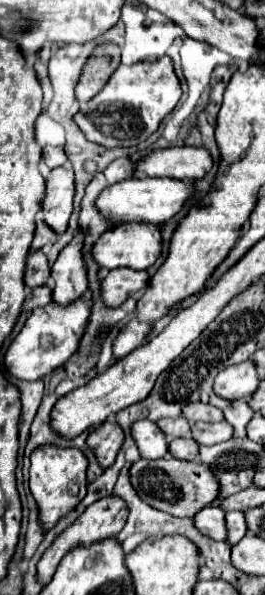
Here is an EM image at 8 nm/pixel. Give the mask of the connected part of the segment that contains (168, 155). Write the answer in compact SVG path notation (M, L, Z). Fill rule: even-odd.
M169 147L153 151L137 163L137 173L149 177L171 177L179 181L203 179L213 167L213 157L203 147Z

